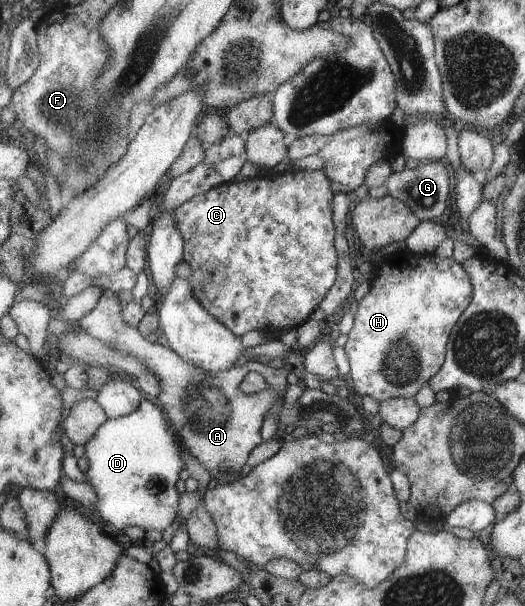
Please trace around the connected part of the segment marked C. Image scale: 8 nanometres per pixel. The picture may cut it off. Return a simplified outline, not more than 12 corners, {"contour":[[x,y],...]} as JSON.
{"contour":[[324,170],[175,210],[195,297],[239,338],[297,329],[339,275]]}

